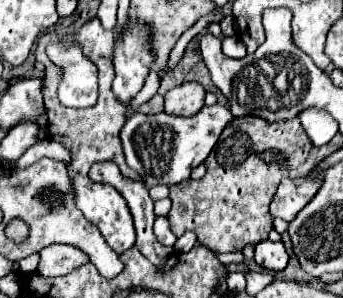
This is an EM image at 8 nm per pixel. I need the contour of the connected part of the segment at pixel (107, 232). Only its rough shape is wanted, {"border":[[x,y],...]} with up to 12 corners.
{"border":[[72,176],[76,206],[116,254],[136,242],[128,206],[110,184]]}

